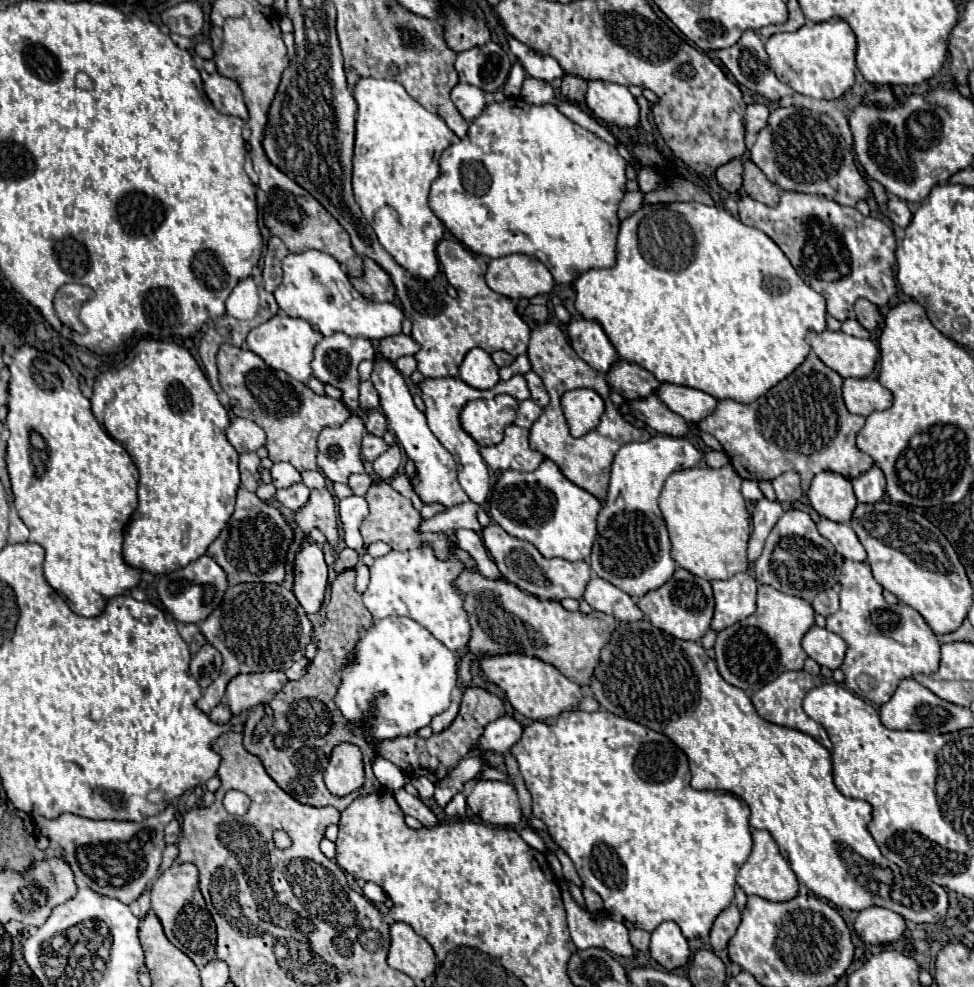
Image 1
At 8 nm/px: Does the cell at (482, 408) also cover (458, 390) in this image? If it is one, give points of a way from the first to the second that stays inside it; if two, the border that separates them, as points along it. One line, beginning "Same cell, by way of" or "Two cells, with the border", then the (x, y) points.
Two cells, with the border (479, 447), (459, 424), (459, 416), (464, 405), (474, 399), (491, 399), (501, 394), (511, 395), (519, 402)

